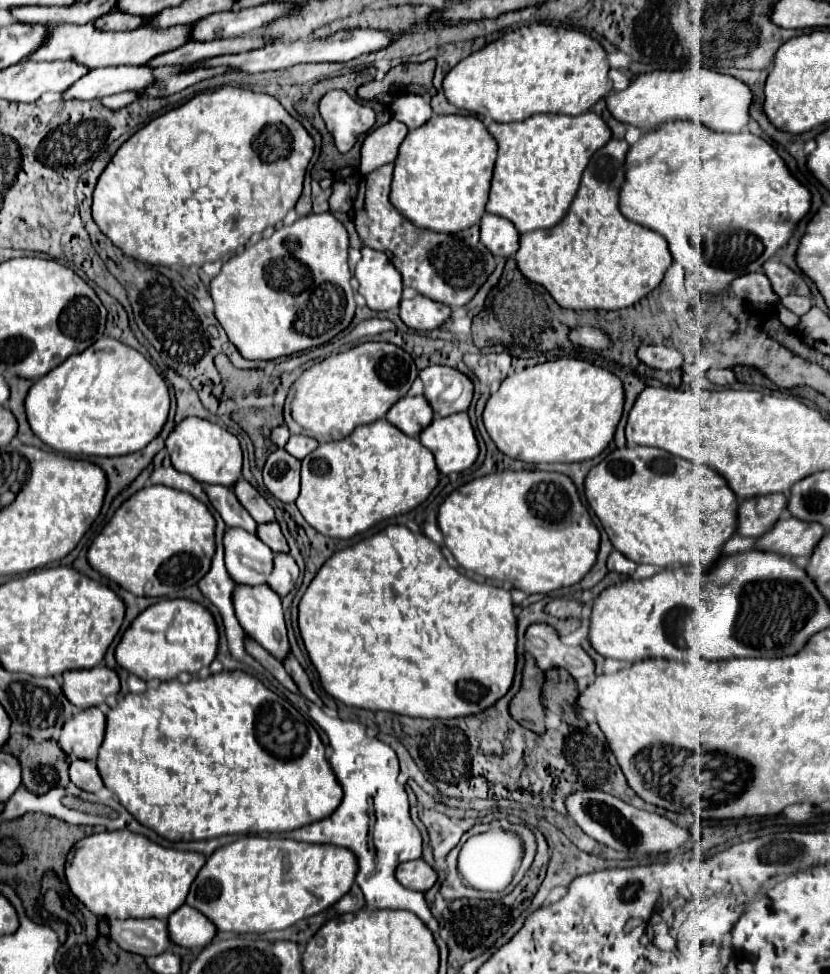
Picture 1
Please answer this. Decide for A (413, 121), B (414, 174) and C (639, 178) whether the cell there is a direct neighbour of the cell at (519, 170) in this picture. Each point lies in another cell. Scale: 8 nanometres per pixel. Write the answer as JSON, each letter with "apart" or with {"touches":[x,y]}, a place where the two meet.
{"A":"apart","B":{"touches":[493,166]},"C":"apart"}

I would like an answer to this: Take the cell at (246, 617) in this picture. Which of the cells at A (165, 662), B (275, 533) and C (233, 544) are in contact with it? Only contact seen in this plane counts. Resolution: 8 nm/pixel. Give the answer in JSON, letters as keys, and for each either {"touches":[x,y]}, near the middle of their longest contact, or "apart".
{"A":"apart","B":"apart","C":{"touches":[251,584]}}

